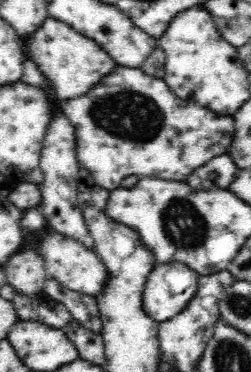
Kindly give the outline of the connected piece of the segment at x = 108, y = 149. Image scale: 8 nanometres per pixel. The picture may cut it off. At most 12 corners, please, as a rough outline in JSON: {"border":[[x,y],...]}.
{"border":[[117,66],[62,100],[77,161],[108,191],[182,182],[234,119]]}

